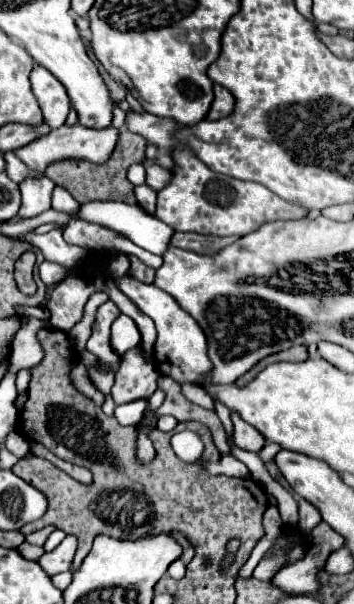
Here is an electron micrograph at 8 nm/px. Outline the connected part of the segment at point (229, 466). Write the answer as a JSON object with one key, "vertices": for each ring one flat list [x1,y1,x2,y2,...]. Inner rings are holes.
{"vertices":[[223,454,218,462,205,462,203,466,209,474,214,476,221,474,225,474,225,476,249,476,247,466,243,466,243,462,239,462,231,454]]}

